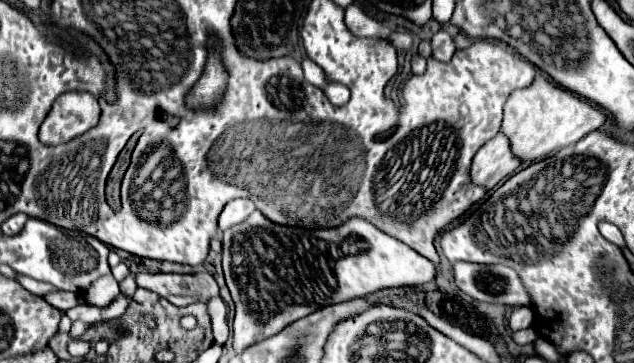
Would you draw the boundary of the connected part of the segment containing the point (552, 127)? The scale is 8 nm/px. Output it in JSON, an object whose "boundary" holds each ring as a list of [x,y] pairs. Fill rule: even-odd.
{"boundary":[[[542,74],[536,76],[534,84],[524,90],[514,90],[504,106],[502,134],[510,140],[510,148],[516,158],[538,162],[560,148],[576,144],[586,134],[598,130],[604,124],[606,116],[590,102],[578,98],[570,90],[550,82]]]}

